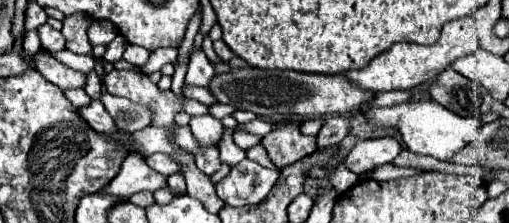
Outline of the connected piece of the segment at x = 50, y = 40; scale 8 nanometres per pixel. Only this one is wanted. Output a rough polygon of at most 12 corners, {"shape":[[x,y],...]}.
{"shape":[[40,26],[42,48],[64,50],[62,32]]}

